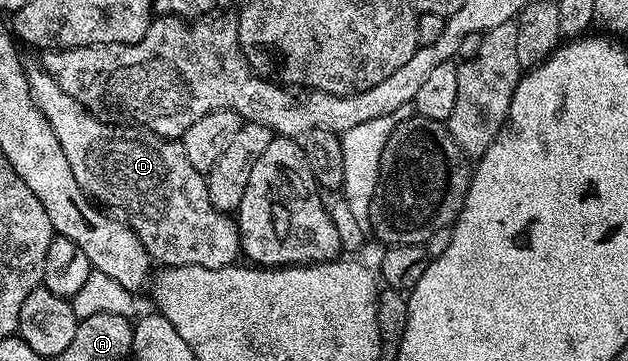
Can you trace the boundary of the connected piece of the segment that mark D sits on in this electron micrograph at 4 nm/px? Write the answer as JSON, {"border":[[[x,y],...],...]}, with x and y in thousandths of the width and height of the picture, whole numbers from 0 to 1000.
{"border":[[[48,183],[43,205],[53,288],[75,324],[81,357],[88,357],[88,380],[94,380],[94,402],[100,402],[100,424],[107,424],[107,449],[119,476],[119,501],[126,501],[143,551],[185,590],[218,643],[221,668],[237,695],[239,720],[250,726],[252,717],[263,740],[323,745],[355,745],[379,726],[385,693],[377,620],[360,587],[344,584],[336,568],[328,488],[298,446],[287,393],[218,357],[188,357],[119,280],[64,183]]]}

